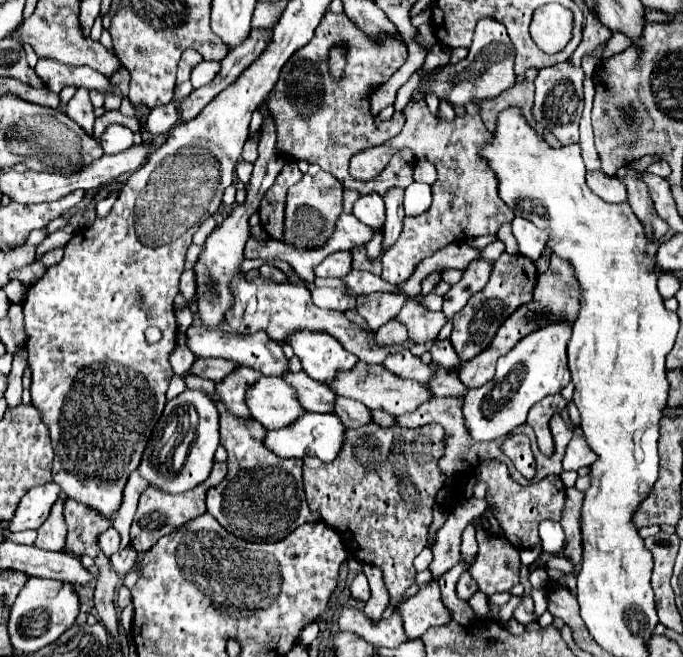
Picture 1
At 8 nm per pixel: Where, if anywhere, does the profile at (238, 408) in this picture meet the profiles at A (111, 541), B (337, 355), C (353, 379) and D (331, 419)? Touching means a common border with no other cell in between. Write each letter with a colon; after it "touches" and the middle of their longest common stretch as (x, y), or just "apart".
A: apart
B: apart
C: apart
D: apart

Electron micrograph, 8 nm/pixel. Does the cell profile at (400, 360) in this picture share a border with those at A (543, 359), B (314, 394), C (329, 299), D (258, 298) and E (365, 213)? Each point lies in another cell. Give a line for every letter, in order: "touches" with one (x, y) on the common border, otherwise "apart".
A: touches (434, 377)
B: apart
C: apart
D: touches (395, 353)
E: apart

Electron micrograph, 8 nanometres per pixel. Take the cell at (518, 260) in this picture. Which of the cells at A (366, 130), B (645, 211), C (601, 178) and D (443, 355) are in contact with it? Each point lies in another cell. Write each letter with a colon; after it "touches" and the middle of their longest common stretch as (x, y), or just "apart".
A: apart
B: apart
C: apart
D: touches (455, 351)

